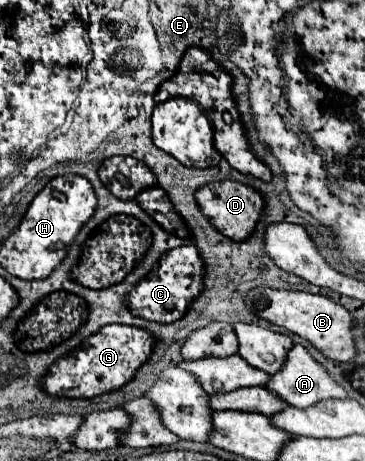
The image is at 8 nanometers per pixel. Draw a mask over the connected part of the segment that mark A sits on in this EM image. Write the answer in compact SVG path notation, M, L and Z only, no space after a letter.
M294 345L292 351L288 353L288 361L284 363L282 371L272 375L270 381L266 383L266 389L270 389L272 393L276 393L278 397L282 397L288 405L292 407L310 407L310 405L316 405L324 399L348 399L348 393L346 389L332 381L332 375L324 369L324 365L320 365L304 345Z

